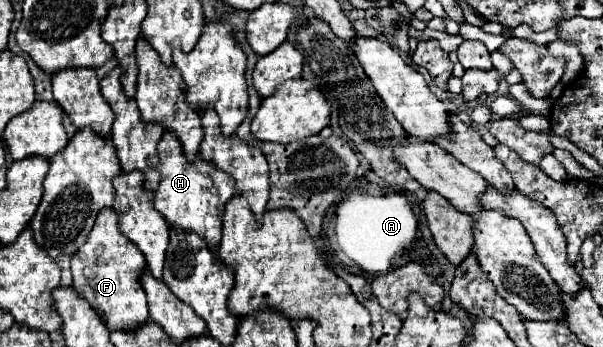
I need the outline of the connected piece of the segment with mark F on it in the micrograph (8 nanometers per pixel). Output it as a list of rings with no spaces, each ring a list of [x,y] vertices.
[[[106,207],[106,211],[98,213],[88,241],[72,255],[72,287],[90,303],[90,307],[94,307],[108,331],[130,331],[148,323],[148,305],[140,283],[144,269],[146,263],[142,259],[142,251],[138,251],[138,247],[118,231],[114,211]]]

